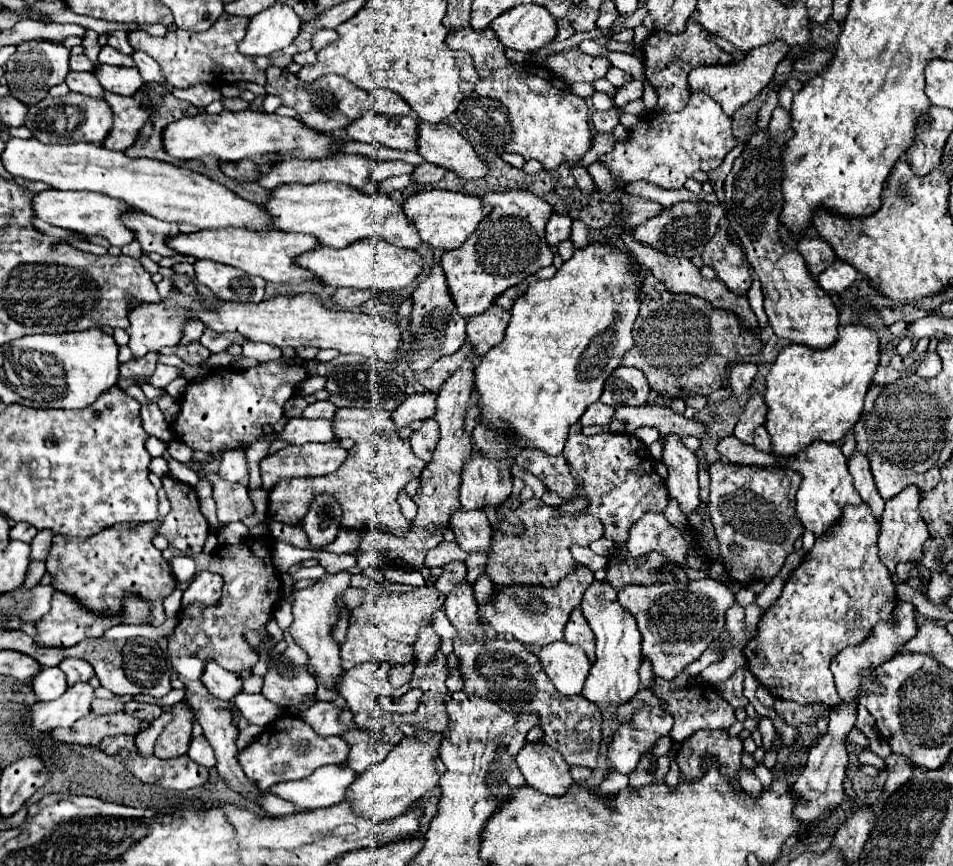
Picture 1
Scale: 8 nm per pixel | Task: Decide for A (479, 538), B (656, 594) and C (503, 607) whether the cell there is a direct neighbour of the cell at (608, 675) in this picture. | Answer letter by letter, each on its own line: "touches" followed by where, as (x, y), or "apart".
A: apart
B: touches (634, 621)
C: touches (584, 592)

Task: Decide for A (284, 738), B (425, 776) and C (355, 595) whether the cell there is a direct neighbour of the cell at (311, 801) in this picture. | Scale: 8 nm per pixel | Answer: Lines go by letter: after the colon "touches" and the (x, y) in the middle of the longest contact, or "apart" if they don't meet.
A: touches (307, 775)
B: touches (348, 787)
C: apart

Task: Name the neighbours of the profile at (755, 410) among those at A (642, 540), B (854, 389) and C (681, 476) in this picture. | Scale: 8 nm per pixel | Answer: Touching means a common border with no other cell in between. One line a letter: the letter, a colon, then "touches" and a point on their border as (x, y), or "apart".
A: apart
B: touches (766, 409)
C: apart

